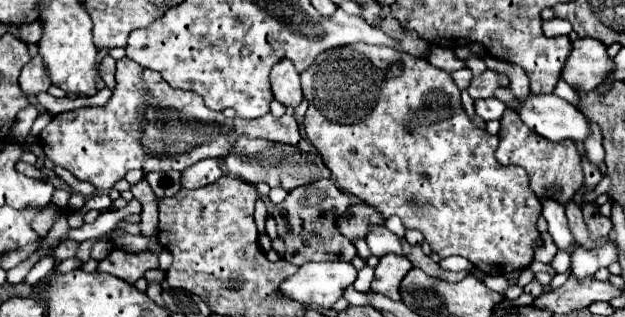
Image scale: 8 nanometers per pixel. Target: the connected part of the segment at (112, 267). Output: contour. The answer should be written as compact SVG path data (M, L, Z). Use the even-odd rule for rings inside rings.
M114 249L106 259L98 263L98 271L106 271L110 275L116 275L128 283L136 283L144 271L158 267L158 255L150 251L142 253L128 253L122 249Z

